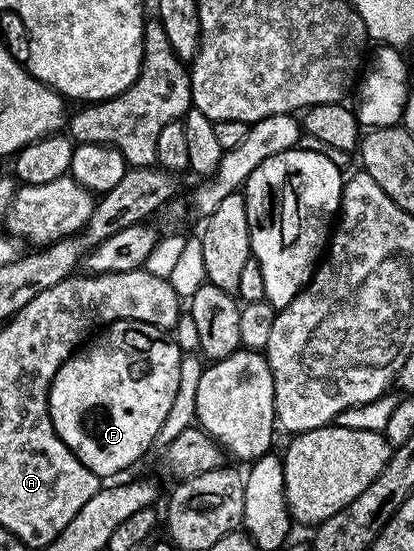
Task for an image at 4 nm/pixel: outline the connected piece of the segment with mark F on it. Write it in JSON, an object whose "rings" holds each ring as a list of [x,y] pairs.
{"rings":[[[116,320],[100,334],[94,335],[88,346],[65,360],[51,382],[51,422],[62,442],[96,476],[113,476],[131,467],[145,451],[153,448],[155,434],[159,434],[159,426],[163,426],[163,418],[167,418],[167,410],[171,410],[171,402],[175,402],[175,390],[179,390],[179,366],[183,355],[176,339],[169,337],[168,340],[165,336],[168,335],[162,329],[147,322]]]}

